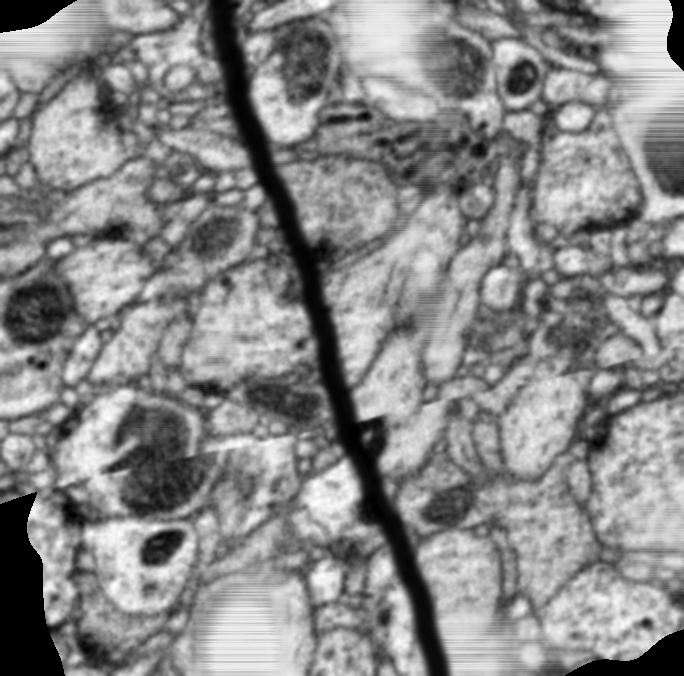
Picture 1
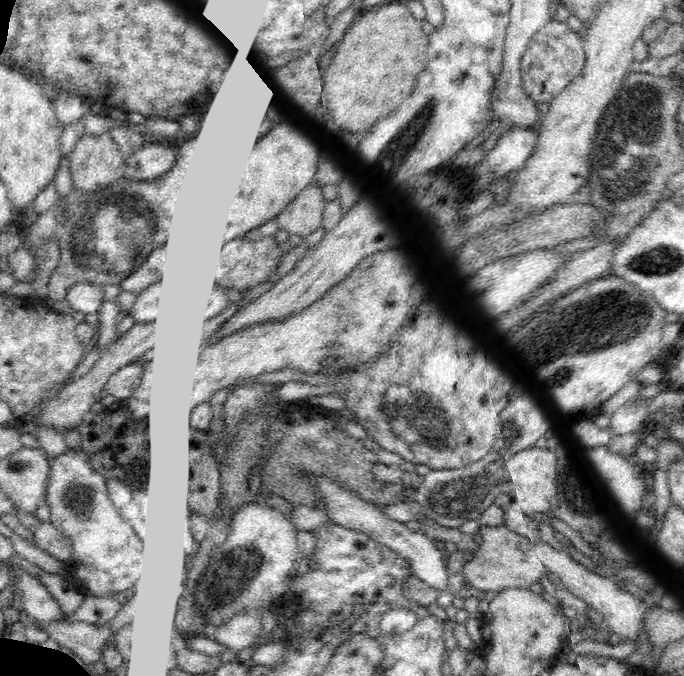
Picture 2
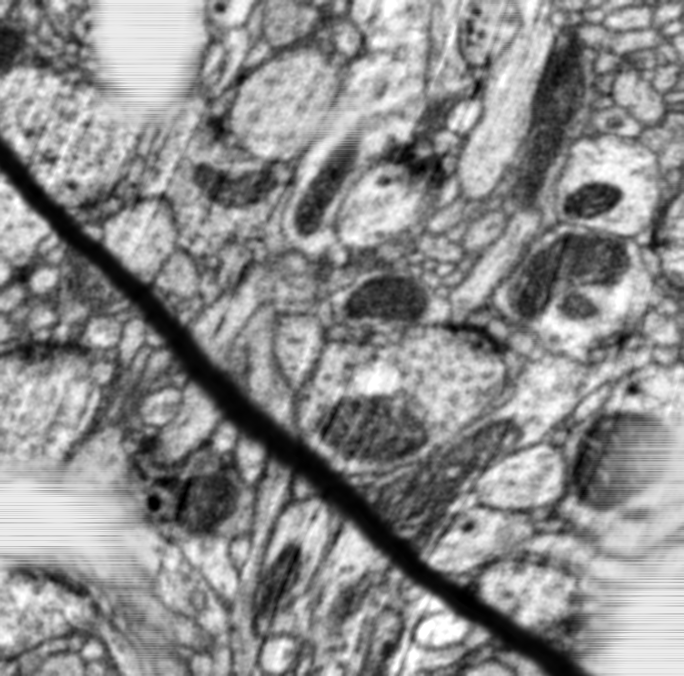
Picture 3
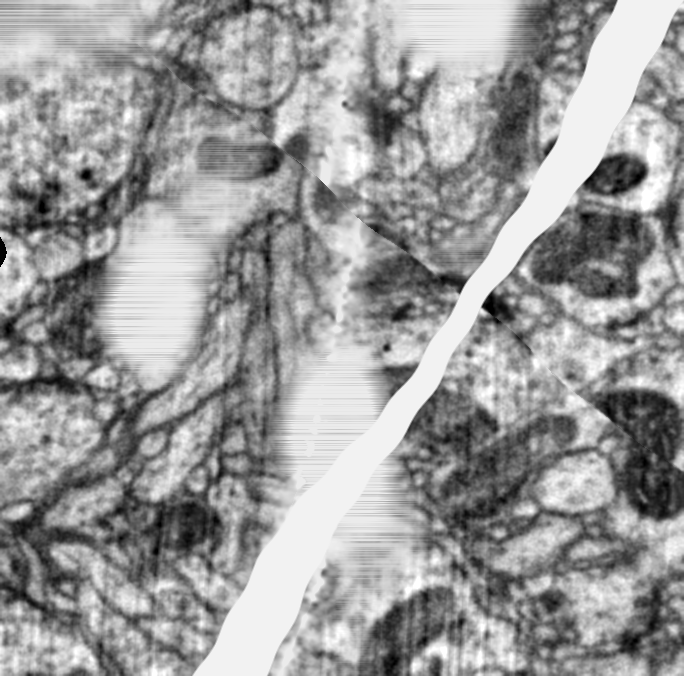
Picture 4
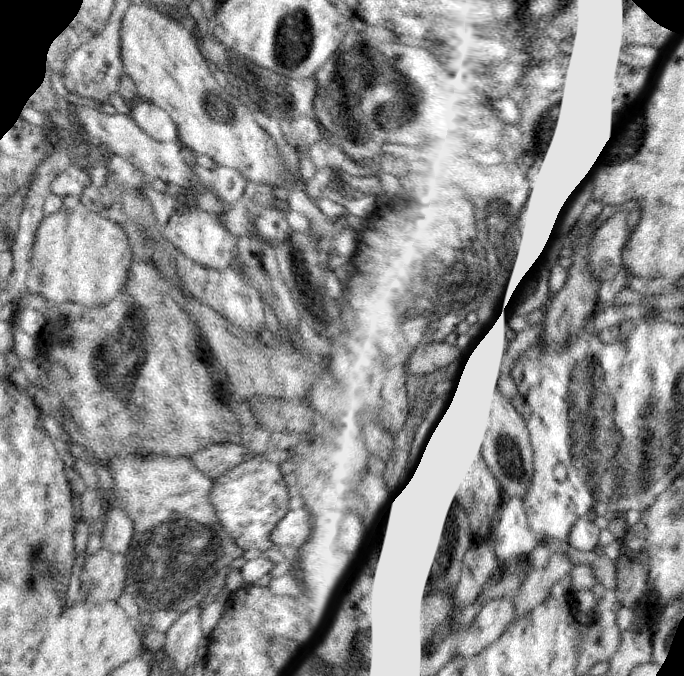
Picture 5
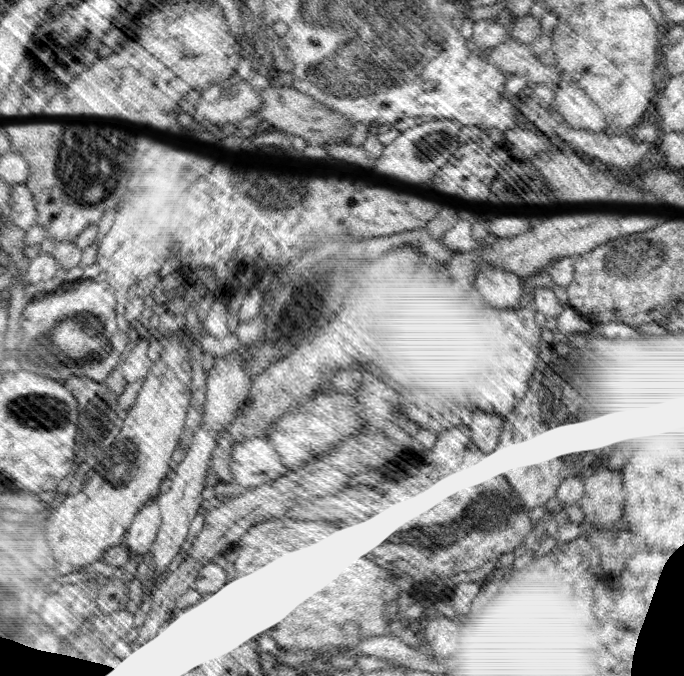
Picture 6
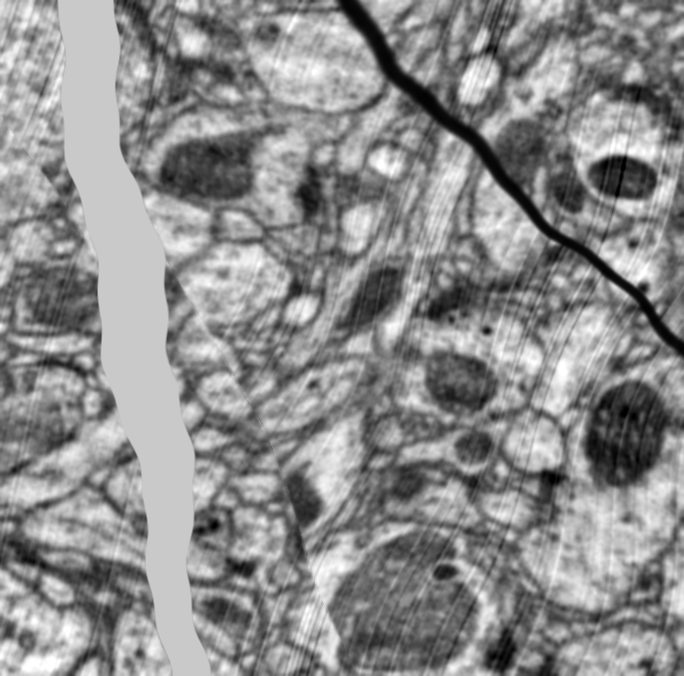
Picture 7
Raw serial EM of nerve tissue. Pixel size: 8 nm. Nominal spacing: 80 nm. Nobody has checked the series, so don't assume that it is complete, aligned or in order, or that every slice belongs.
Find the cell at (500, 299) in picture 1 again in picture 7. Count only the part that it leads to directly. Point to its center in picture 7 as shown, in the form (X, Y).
(221, 390)

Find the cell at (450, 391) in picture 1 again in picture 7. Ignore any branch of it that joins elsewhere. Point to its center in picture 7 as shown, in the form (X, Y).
(237, 225)

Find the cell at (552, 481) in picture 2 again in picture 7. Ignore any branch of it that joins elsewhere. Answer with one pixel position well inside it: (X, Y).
(532, 442)

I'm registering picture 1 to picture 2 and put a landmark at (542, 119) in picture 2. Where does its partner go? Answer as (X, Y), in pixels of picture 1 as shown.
(319, 622)

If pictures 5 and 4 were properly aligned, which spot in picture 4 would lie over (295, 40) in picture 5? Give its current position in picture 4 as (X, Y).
(614, 178)

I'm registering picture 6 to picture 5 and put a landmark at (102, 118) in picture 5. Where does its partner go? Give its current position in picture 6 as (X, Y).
(153, 573)

